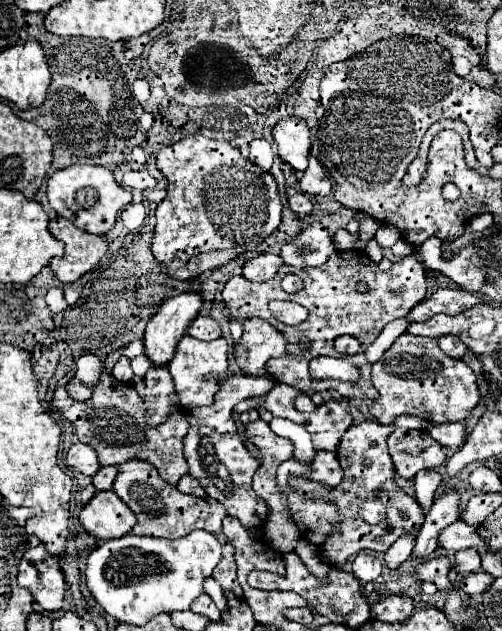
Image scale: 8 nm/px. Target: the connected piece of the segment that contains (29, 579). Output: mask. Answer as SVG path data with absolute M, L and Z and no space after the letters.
M43 543L23 553L17 583L21 587L27 587L33 599L45 611L55 611L63 607L65 577L61 573L59 561L47 553Z

